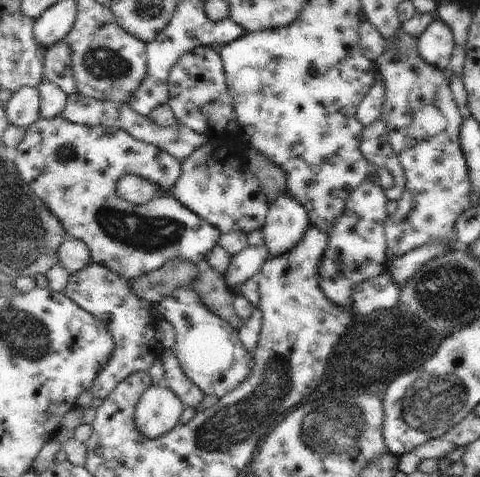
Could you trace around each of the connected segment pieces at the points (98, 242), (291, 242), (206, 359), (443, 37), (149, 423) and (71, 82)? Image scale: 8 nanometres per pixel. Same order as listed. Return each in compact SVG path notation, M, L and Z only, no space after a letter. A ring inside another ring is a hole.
M56 116L52 120L39 118L26 129L24 138L16 148L14 162L21 179L58 218L68 237L86 243L90 250L90 263L107 266L129 281L158 270L172 258L188 260L196 265L200 272L211 268L206 262L206 254L218 244L221 232L216 226L210 226L204 218L194 214L193 210L186 208L174 195L164 194L169 192L171 184L178 180L183 163L165 150L138 140L120 128L100 125L91 127ZM124 174L138 175L158 184L162 188L162 194L156 194L146 204L126 202L116 194L116 184Z
M290 195L278 196L269 204L266 222L264 223L263 238L268 248L268 260L278 258L280 254L288 253L304 238L311 222L306 210Z
M192 286L176 288L156 304L156 310L162 319L174 326L176 338L171 349L176 353L184 374L204 395L222 398L248 380L254 370L253 353L244 348L239 331L202 303Z
M435 18L418 38L418 52L420 56L441 71L446 69L456 42L450 26Z
M152 384L140 396L134 422L140 434L154 440L168 434L179 423L184 409L184 404L173 390Z
M65 40L50 46L45 52L44 72L41 81L52 82L67 96L77 92L70 54L70 46L66 44Z

